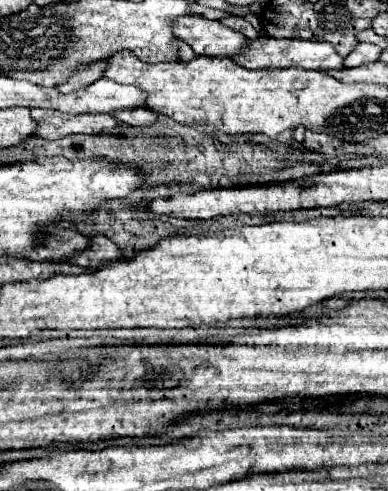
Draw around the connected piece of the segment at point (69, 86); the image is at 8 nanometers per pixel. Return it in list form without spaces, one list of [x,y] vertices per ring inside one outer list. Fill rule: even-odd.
[[[99,61],[99,63],[93,63],[93,65],[79,67],[68,81],[58,85],[57,89],[61,91],[61,93],[66,94],[81,89],[83,85],[91,85],[91,83],[95,83],[97,79],[103,77],[105,67],[107,67],[107,61]]]

